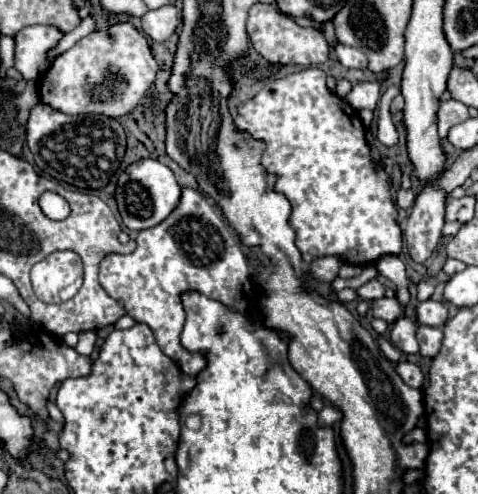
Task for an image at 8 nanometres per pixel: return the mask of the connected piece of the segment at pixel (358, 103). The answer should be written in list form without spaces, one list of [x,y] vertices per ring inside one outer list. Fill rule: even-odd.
[[[380,81],[372,83],[358,83],[352,87],[352,91],[344,97],[346,103],[350,103],[354,109],[376,109],[378,103],[378,93],[380,93]]]

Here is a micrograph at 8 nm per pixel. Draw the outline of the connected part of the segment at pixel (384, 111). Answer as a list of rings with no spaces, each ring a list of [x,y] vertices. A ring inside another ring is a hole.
[[[390,85],[384,91],[384,95],[380,97],[380,105],[378,105],[378,129],[376,129],[376,137],[386,147],[398,143],[398,131],[396,131],[396,125],[392,123],[392,117],[390,117],[390,103],[392,103],[392,99],[398,93],[400,93],[400,85]]]

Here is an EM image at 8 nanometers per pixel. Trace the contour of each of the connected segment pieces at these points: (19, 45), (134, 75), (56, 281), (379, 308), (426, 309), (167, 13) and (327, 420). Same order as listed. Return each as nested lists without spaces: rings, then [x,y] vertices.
[[[34,25],[26,27],[16,35],[16,63],[14,67],[24,79],[36,79],[40,65],[46,61],[44,53],[62,37],[54,27]]]
[[[120,21],[106,31],[82,37],[72,49],[60,53],[46,73],[48,91],[42,87],[40,99],[66,115],[106,115],[120,119],[136,109],[146,89],[154,83],[156,73],[158,63],[152,57],[148,37],[128,21]]]
[[[56,251],[38,261],[30,277],[38,297],[69,300],[82,287],[82,261],[74,251]]]
[[[388,297],[372,301],[372,311],[374,311],[374,317],[384,319],[388,325],[392,325],[402,315],[402,307],[398,305],[398,301]]]
[[[428,299],[418,303],[416,307],[416,317],[420,325],[430,325],[430,327],[442,327],[448,321],[448,307],[440,301]]]
[[[164,5],[160,9],[148,11],[142,17],[142,29],[154,41],[164,41],[166,37],[170,37],[176,31],[178,23],[180,19],[178,19],[178,11],[174,5]]]
[[[326,405],[320,413],[318,413],[318,423],[320,425],[334,425],[336,421],[342,419],[342,411],[334,405]]]

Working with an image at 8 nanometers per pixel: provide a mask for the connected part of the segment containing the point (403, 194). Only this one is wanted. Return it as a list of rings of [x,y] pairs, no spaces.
[[[400,189],[398,193],[396,193],[396,205],[400,207],[400,209],[410,209],[412,207],[412,203],[414,203],[414,193],[408,189]]]

